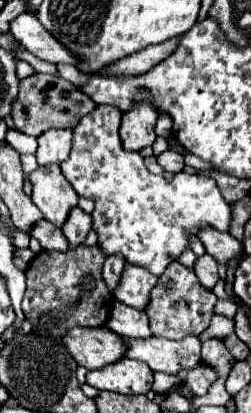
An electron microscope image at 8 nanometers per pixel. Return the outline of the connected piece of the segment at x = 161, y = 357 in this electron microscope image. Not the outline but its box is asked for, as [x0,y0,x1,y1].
[127,335,201,375]

